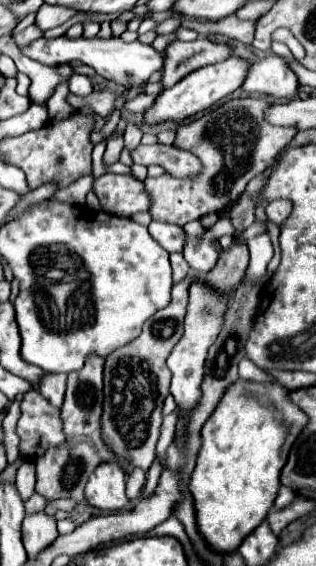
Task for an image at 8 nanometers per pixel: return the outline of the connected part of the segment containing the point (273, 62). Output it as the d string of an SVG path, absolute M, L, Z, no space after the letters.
M272 55L252 63L242 89L248 93L270 95L276 99L290 99L298 93L298 81L286 59Z

